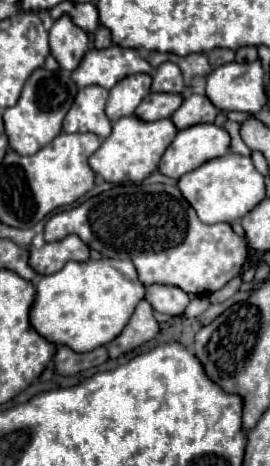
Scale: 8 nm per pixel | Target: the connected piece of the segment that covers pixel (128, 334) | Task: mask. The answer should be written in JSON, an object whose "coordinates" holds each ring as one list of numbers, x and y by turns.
{"coordinates":[[142,301,138,303,126,329,112,343,108,343,108,353,112,359,116,359,126,351,132,351,142,343,154,339,158,331,160,331,160,323,154,317,154,309,150,307,148,301]]}

